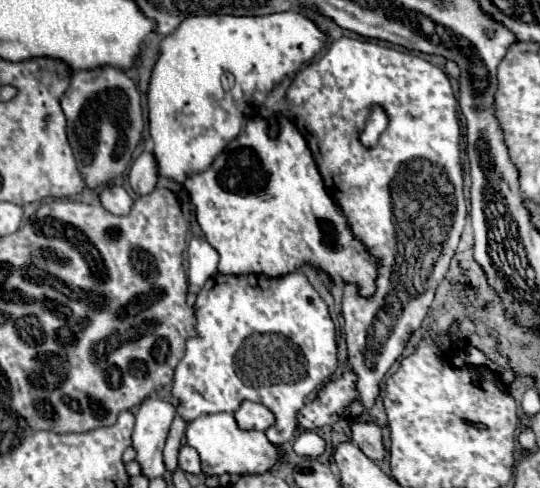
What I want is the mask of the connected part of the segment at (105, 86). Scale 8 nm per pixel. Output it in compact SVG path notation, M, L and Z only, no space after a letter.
M110 66L74 72L70 78L70 88L64 92L60 106L66 116L66 134L78 164L78 172L86 188L96 190L124 174L144 130L140 94L134 82L124 72Z

